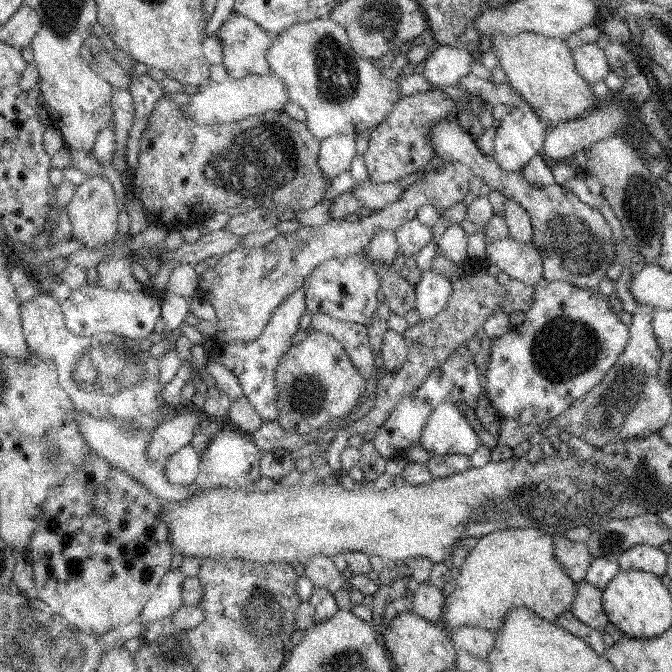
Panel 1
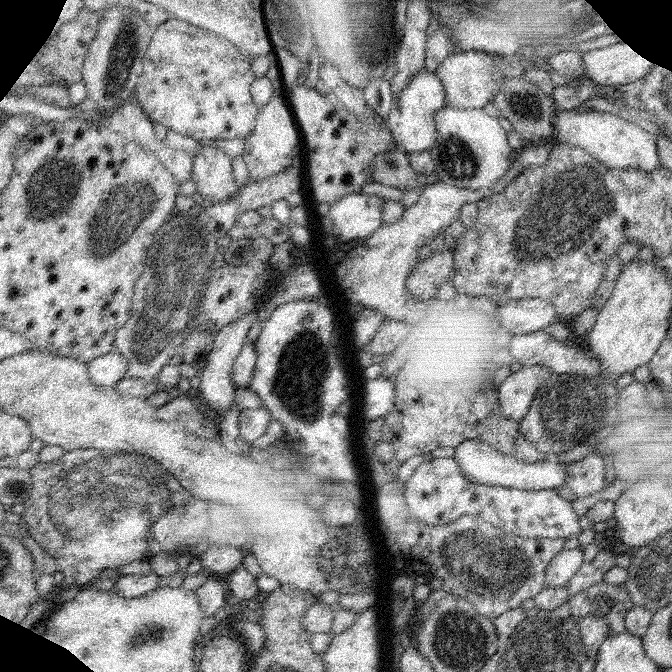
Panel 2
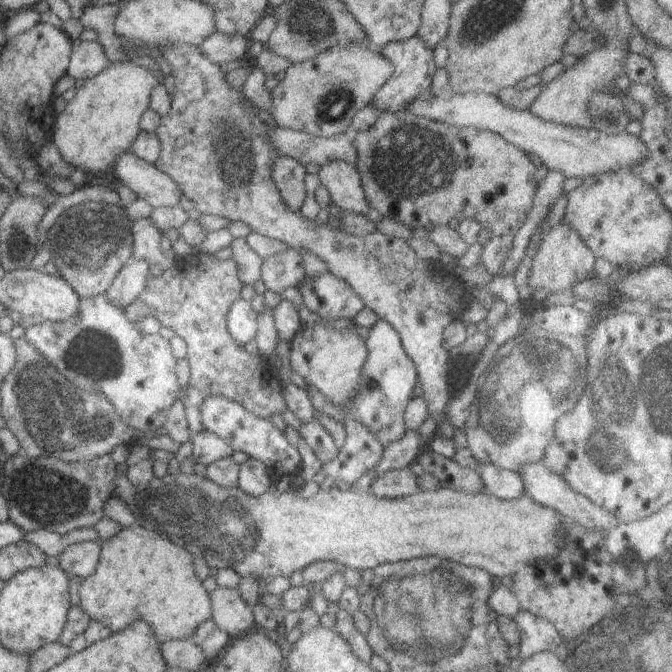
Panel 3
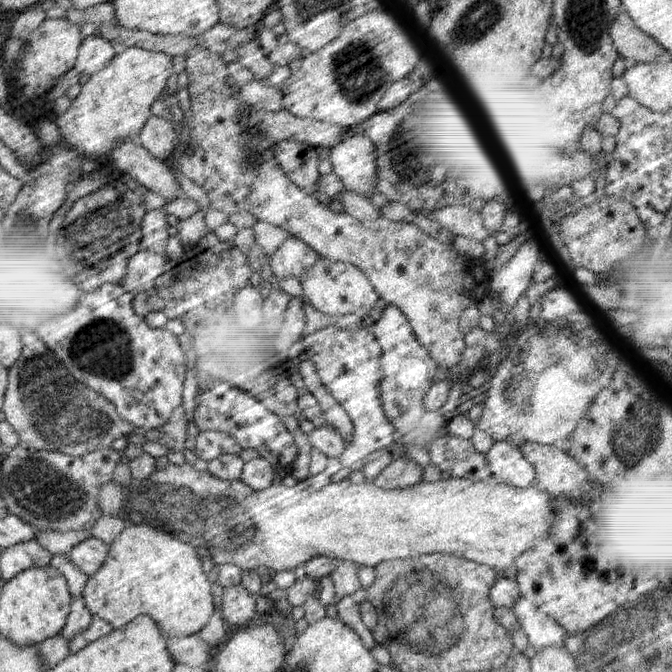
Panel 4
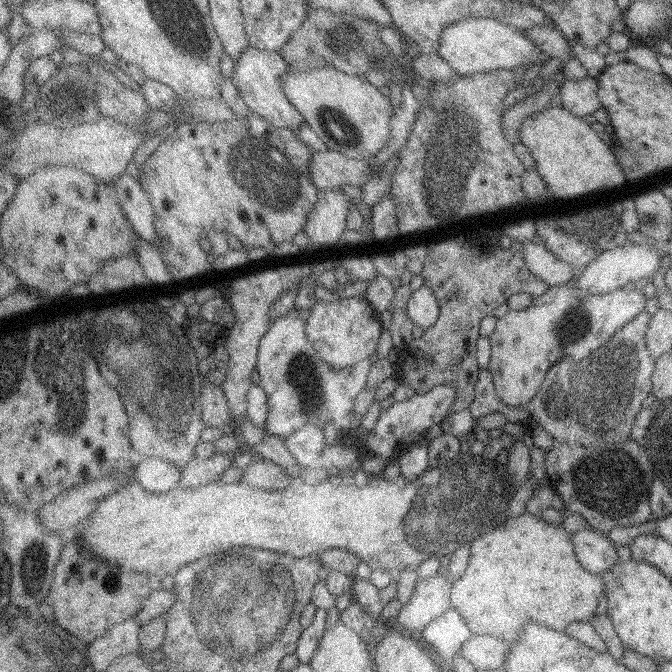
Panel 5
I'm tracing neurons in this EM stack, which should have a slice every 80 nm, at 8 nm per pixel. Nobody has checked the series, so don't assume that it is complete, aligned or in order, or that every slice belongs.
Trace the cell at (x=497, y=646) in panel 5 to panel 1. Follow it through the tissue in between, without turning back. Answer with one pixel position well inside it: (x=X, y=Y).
(x=481, y=642)

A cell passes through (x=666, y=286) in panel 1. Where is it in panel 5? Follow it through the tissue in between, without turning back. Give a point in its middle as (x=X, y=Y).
(x=611, y=269)

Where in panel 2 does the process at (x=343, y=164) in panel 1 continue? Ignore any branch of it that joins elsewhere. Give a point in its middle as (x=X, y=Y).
(x=358, y=217)

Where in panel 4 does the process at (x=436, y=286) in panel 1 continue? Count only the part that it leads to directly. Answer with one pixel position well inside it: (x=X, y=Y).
(x=247, y=306)

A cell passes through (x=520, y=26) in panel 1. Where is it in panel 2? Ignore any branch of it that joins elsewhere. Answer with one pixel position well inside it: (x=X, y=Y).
(x=616, y=143)

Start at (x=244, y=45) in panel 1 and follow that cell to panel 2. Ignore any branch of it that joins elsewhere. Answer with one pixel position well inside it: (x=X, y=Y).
(x=412, y=120)

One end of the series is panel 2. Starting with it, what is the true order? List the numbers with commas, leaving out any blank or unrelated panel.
2, 5, 3, 4, 1

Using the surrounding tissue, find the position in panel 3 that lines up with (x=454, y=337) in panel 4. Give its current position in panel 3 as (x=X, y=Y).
(x=439, y=348)

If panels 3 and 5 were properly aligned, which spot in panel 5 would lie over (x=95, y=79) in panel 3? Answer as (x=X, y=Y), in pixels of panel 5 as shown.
(x=575, y=113)

